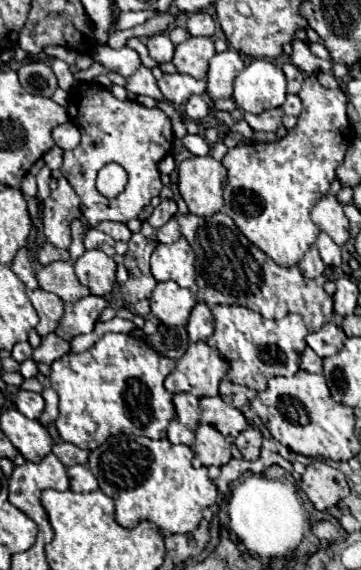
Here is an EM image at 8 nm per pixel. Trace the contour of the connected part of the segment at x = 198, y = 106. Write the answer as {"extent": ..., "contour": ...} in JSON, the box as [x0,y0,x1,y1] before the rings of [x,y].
{"extent":[186,95,208,121],"contour":[[[192,95],[188,101],[186,101],[186,117],[192,119],[192,121],[200,121],[208,115],[208,105],[204,101],[204,97],[200,95]]]}

